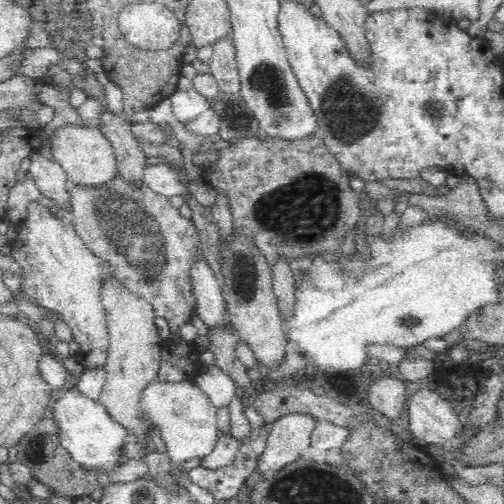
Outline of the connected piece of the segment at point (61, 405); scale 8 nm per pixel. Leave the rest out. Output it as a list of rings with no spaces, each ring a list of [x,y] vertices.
[[[72,385],[54,389],[48,412],[57,419],[61,445],[80,466],[81,474],[95,477],[96,472],[106,472],[110,478],[116,470],[122,468],[126,462],[125,440],[130,434],[122,423],[113,419],[113,415],[102,403],[84,396]]]

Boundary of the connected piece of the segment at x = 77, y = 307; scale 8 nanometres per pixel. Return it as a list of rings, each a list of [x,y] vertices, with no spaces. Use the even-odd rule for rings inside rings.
[[[40,203],[28,204],[28,216],[18,224],[18,236],[10,242],[11,258],[22,268],[22,292],[38,308],[58,312],[72,329],[73,341],[79,345],[74,359],[79,364],[84,368],[102,366],[107,360],[109,333],[101,288],[104,280],[114,278],[114,270],[86,247],[72,223],[56,218],[50,207]]]

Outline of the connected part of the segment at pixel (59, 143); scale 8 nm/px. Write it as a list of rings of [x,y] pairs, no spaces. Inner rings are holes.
[[[66,124],[54,132],[54,136],[48,140],[44,136],[44,130],[39,126],[41,146],[60,166],[65,170],[69,184],[94,185],[110,182],[119,172],[118,159],[113,144],[98,128],[87,128],[76,124]]]

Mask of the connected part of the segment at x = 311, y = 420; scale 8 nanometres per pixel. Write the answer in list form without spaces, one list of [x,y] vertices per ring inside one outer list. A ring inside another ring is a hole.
[[[292,412],[273,422],[257,472],[265,478],[311,452],[311,434],[318,420],[312,414]]]

